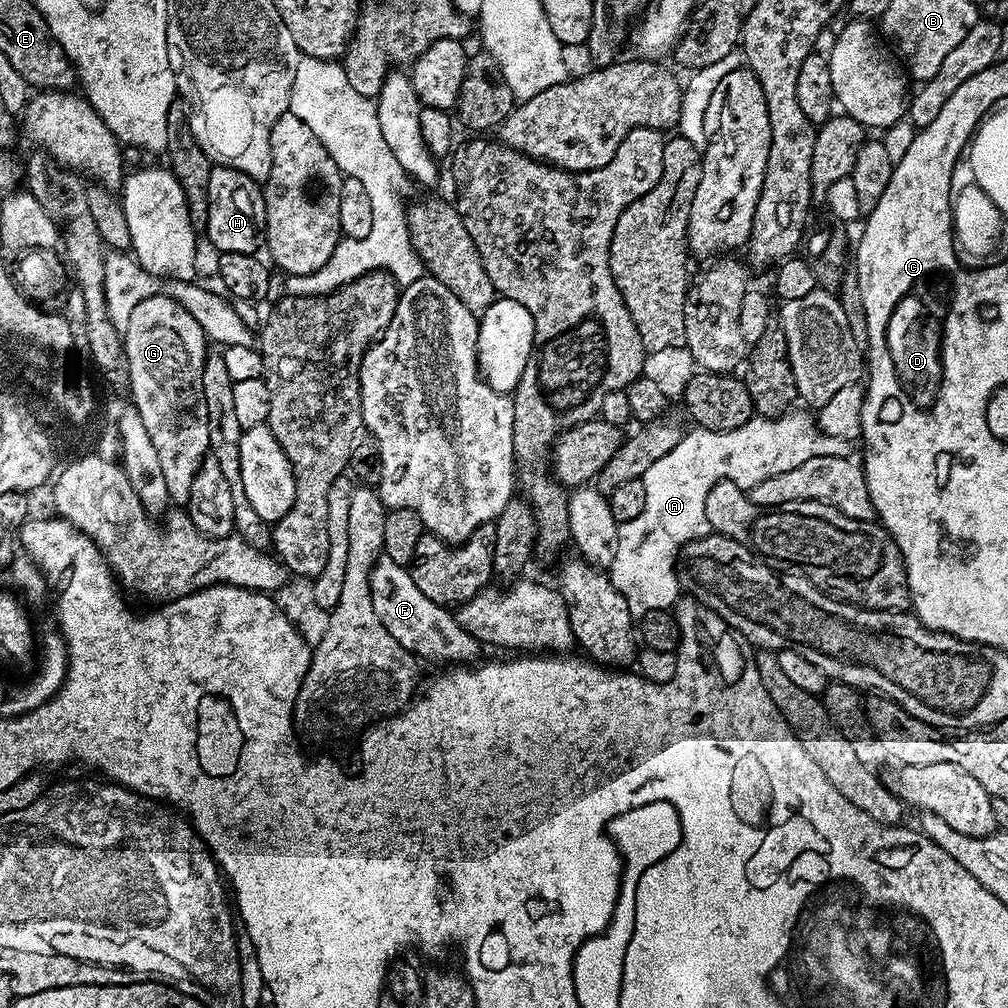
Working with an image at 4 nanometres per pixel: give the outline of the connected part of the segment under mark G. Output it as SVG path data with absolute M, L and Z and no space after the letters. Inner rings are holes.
M155 296L138 302L122 335L126 358L129 360L131 403L142 418L142 426L146 426L146 431L150 434L150 442L154 442L154 450L158 450L169 497L175 503L176 500L180 503L177 505L187 505L191 483L199 472L200 464L210 452L210 426L206 418L206 398L202 396L202 370L210 351L209 341L191 313L168 296Z

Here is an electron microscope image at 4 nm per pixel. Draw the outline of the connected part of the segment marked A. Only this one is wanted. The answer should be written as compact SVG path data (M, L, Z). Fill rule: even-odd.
M684 436L641 477L646 487L645 509L628 525L619 525L617 551L608 569L611 584L626 599L634 618L675 605L682 594L678 580L679 554L689 541L711 535L704 494L709 494L706 482L710 474L720 470L714 454L716 440L687 440Z

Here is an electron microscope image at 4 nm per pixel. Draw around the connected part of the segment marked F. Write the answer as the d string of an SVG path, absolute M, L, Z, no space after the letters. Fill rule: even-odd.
M381 555L376 560L376 564L371 570L371 605L378 615L378 620L382 626L386 627L390 636L399 645L402 645L408 652L416 655L419 659L428 658L430 660L460 660L456 662L466 662L468 658L474 657L480 650L480 643L472 635L460 626L455 615L443 605L434 603L418 589L415 576L411 571L400 563L394 562L389 556Z

